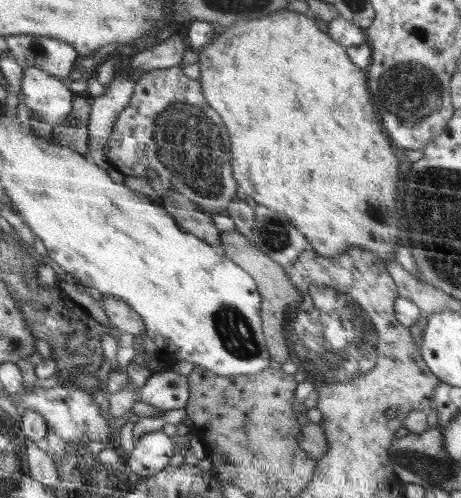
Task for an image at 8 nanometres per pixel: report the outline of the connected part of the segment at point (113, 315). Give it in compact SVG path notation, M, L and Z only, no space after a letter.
M105 295L102 303L114 327L120 327L125 333L145 334L148 324L129 302L114 295Z

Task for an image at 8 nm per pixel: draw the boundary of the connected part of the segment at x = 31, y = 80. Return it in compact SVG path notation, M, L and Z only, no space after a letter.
M26 68L24 70L22 91L26 95L25 102L31 110L36 110L37 118L49 123L54 128L64 125L75 110L77 96L61 78L49 74L48 71L40 68Z

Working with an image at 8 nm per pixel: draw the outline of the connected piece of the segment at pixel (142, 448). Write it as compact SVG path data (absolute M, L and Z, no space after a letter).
M164 430L150 432L138 438L138 444L128 459L128 464L142 479L149 479L166 470L172 464L174 442Z

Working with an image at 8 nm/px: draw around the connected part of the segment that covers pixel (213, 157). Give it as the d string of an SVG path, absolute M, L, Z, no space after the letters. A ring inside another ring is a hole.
M174 66L149 70L139 75L139 84L133 102L115 123L107 158L114 168L124 175L149 180L160 196L170 192L180 192L198 203L201 211L212 217L227 214L232 201L237 200L236 190L239 183L232 174L232 152L231 131L223 116L209 104L200 79L192 79L184 74L182 66ZM150 170L155 170L158 177L150 178L148 176Z

